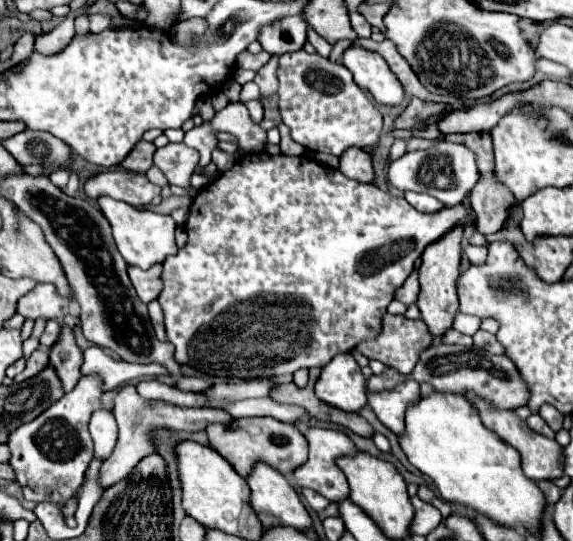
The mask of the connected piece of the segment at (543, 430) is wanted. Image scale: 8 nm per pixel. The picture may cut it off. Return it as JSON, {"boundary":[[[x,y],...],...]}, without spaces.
{"boundary":[[[531,415],[531,417],[527,419],[527,425],[529,425],[533,431],[537,431],[537,433],[541,433],[541,435],[545,435],[545,437],[555,437],[555,431],[541,419],[541,415]]]}

